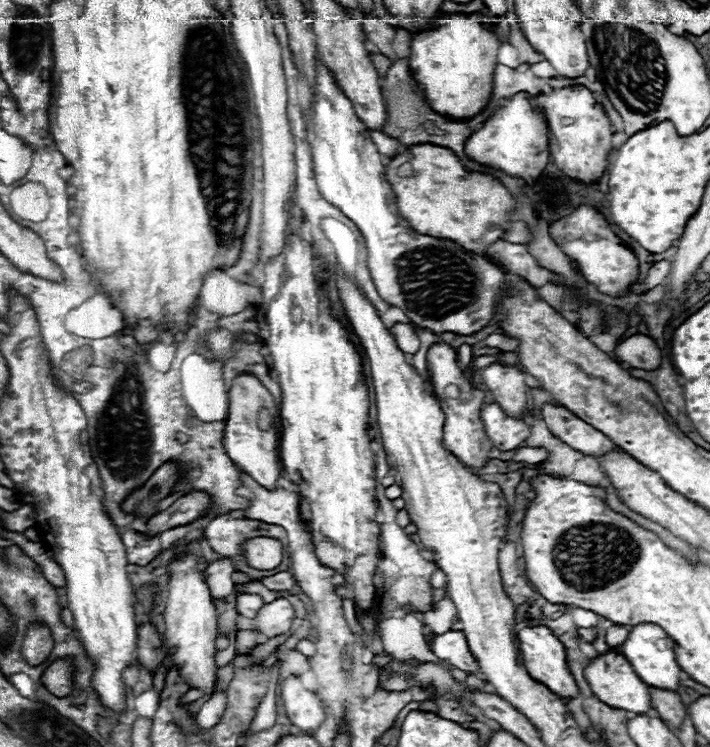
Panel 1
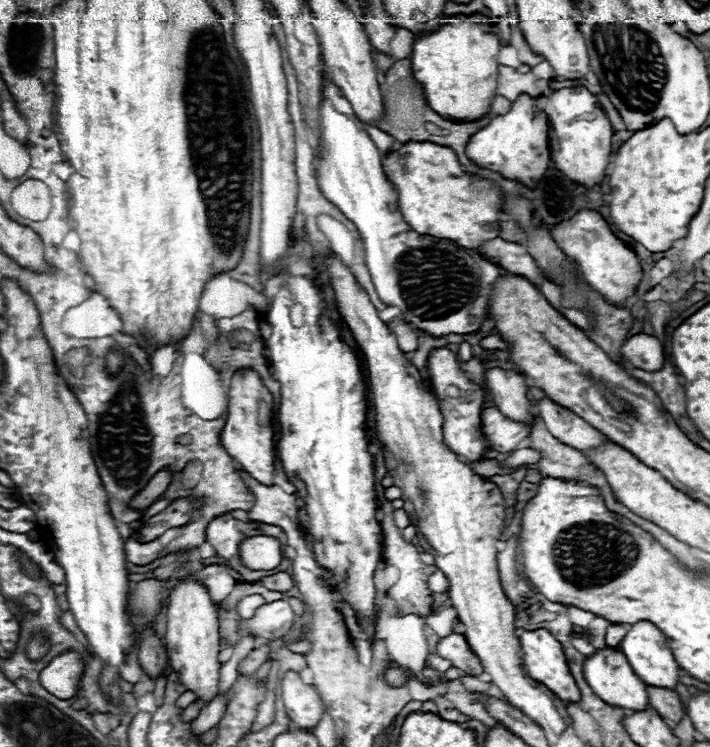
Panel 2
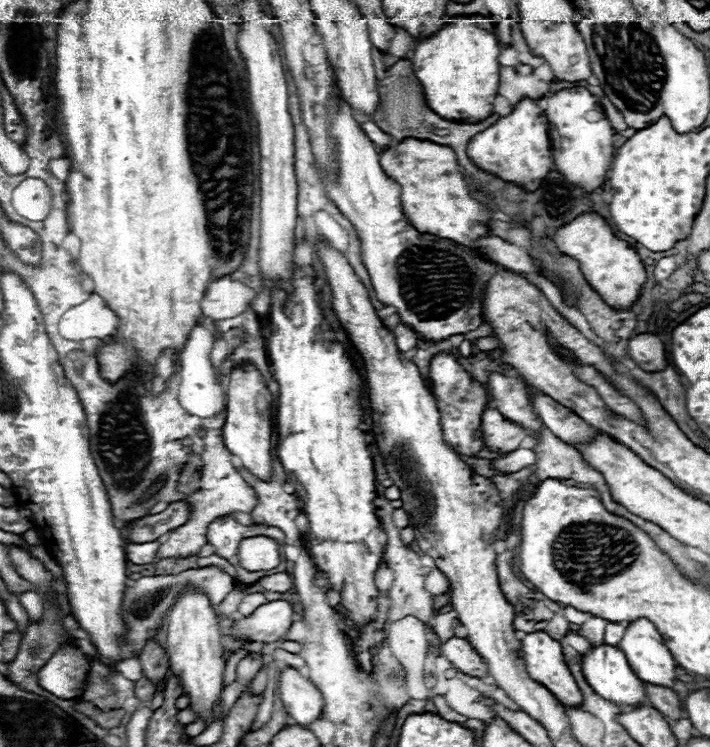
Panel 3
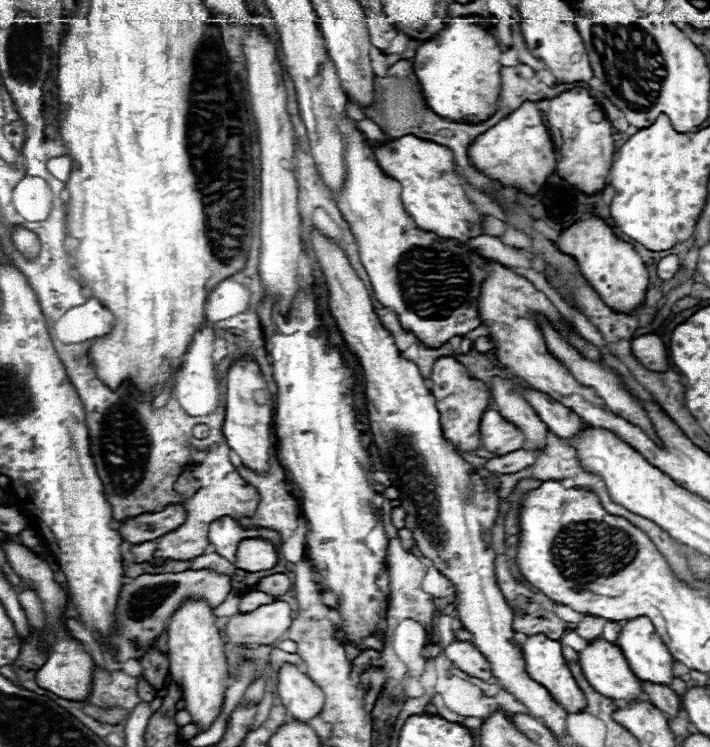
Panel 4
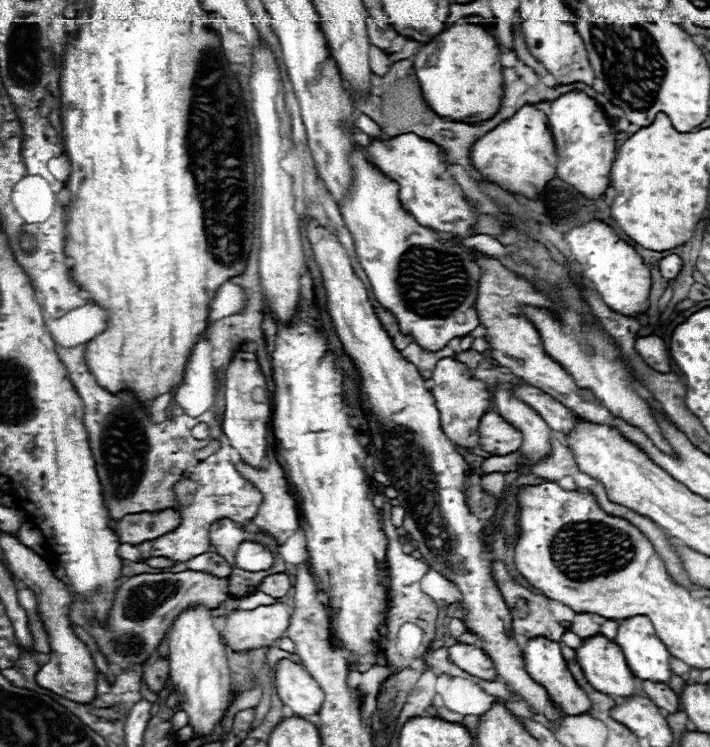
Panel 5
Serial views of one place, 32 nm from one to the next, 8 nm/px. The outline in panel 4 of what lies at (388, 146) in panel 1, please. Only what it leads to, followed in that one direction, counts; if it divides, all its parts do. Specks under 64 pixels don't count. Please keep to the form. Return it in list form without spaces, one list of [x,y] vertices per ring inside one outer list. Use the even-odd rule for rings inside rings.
[[[370,118],[360,120],[360,122],[358,122],[358,128],[360,128],[372,142],[376,142],[376,144],[386,144],[386,142],[390,142],[390,138],[388,138]]]

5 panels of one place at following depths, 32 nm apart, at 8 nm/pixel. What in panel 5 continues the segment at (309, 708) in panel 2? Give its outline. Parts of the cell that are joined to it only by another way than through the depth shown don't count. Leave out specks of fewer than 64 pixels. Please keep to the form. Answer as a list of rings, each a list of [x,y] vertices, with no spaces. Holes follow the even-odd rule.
[[[282,660],[276,668],[276,692],[282,704],[304,720],[314,716],[324,702],[324,692],[316,680],[312,680],[304,666],[290,660]]]

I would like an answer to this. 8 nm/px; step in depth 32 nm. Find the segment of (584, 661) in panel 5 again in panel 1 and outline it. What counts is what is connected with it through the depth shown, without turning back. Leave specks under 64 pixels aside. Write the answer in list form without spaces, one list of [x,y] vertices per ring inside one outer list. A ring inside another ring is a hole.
[[[606,652],[606,654],[598,656],[596,660],[592,660],[588,664],[584,676],[586,676],[592,692],[596,694],[596,698],[612,708],[634,712],[634,714],[648,714],[654,708],[652,698],[650,698],[650,688],[636,676],[636,672],[632,672],[632,666],[628,664],[628,660],[624,660],[622,654]]]

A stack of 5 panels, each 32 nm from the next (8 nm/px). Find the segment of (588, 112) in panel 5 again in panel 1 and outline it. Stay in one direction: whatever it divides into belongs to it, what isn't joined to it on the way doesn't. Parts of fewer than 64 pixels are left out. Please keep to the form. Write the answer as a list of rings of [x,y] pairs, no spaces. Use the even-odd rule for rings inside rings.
[[[566,86],[554,88],[546,94],[544,102],[544,116],[548,122],[548,130],[554,140],[550,140],[550,156],[552,162],[568,176],[584,182],[596,182],[606,166],[608,166],[608,152],[612,150],[612,130],[610,120],[602,106],[596,102],[594,94],[584,86]]]

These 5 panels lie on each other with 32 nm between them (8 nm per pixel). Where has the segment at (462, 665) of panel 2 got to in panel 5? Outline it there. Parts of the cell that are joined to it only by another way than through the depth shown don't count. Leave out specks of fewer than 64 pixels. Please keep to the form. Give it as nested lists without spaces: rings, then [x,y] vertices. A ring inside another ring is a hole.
[[[458,642],[458,644],[450,646],[448,648],[448,658],[458,668],[462,668],[464,672],[468,672],[476,678],[482,678],[482,680],[494,680],[496,678],[496,672],[494,672],[494,666],[492,666],[490,658],[482,650],[474,648],[470,644]]]

